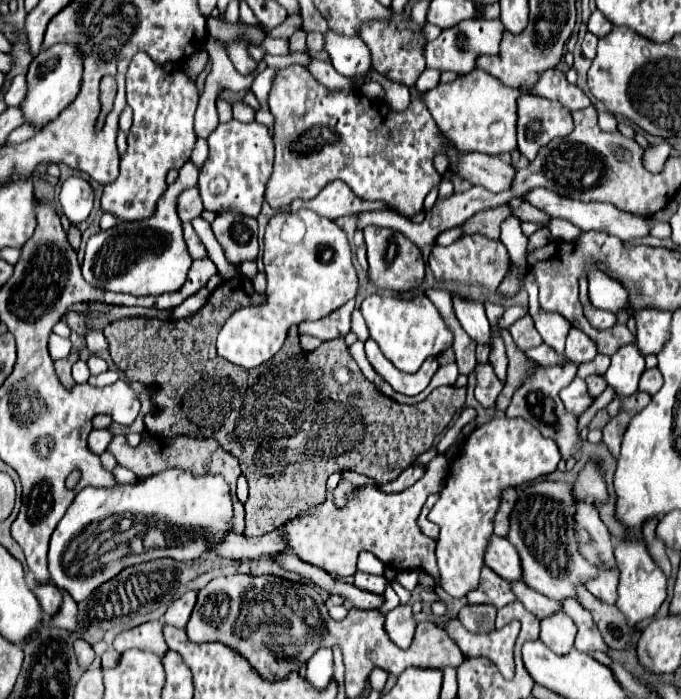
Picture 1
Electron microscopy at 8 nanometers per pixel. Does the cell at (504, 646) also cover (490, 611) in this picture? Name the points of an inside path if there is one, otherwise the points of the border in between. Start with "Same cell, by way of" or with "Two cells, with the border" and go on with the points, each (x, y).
Two cells, with the border (457, 617), (460, 619), (460, 622), (464, 625), (465, 629), (468, 629), (470, 632), (476, 634), (490, 634), (490, 632), (493, 632), (495, 629)

